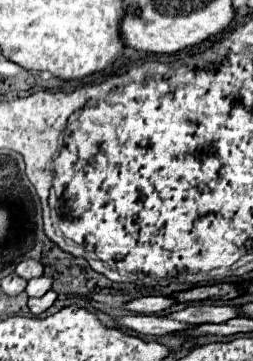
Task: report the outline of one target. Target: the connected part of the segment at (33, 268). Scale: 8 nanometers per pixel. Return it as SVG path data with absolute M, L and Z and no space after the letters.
M22 260L18 266L16 266L16 274L24 280L32 280L32 278L38 278L42 276L44 272L44 266L38 262L38 260Z

